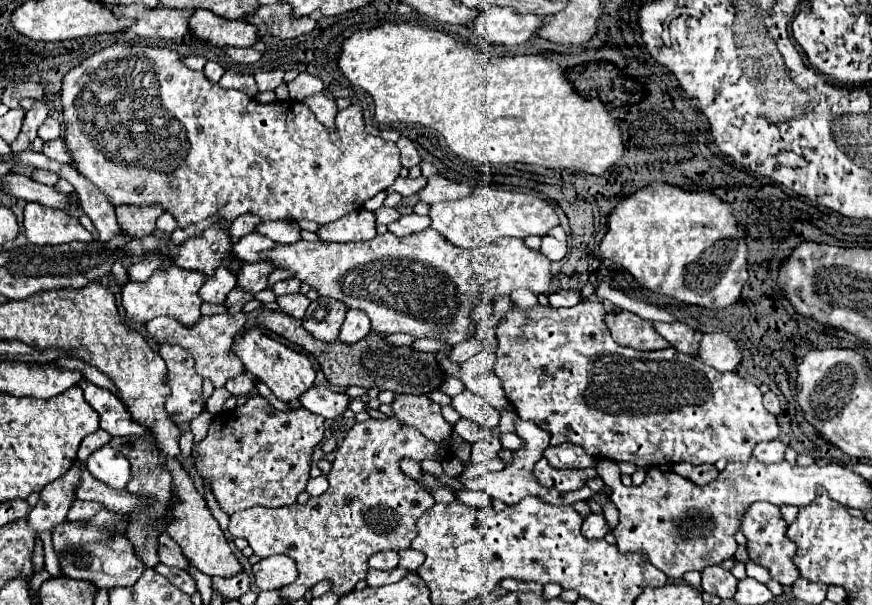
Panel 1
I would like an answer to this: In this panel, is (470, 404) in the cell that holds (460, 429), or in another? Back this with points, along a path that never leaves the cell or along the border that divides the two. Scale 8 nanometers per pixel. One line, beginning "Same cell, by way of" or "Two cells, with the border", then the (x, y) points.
Two cells, with the border (461, 417), (465, 417), (465, 419), (468, 419), (469, 421), (474, 421), (477, 425), (482, 425), (483, 427), (488, 427), (490, 430), (492, 430)

